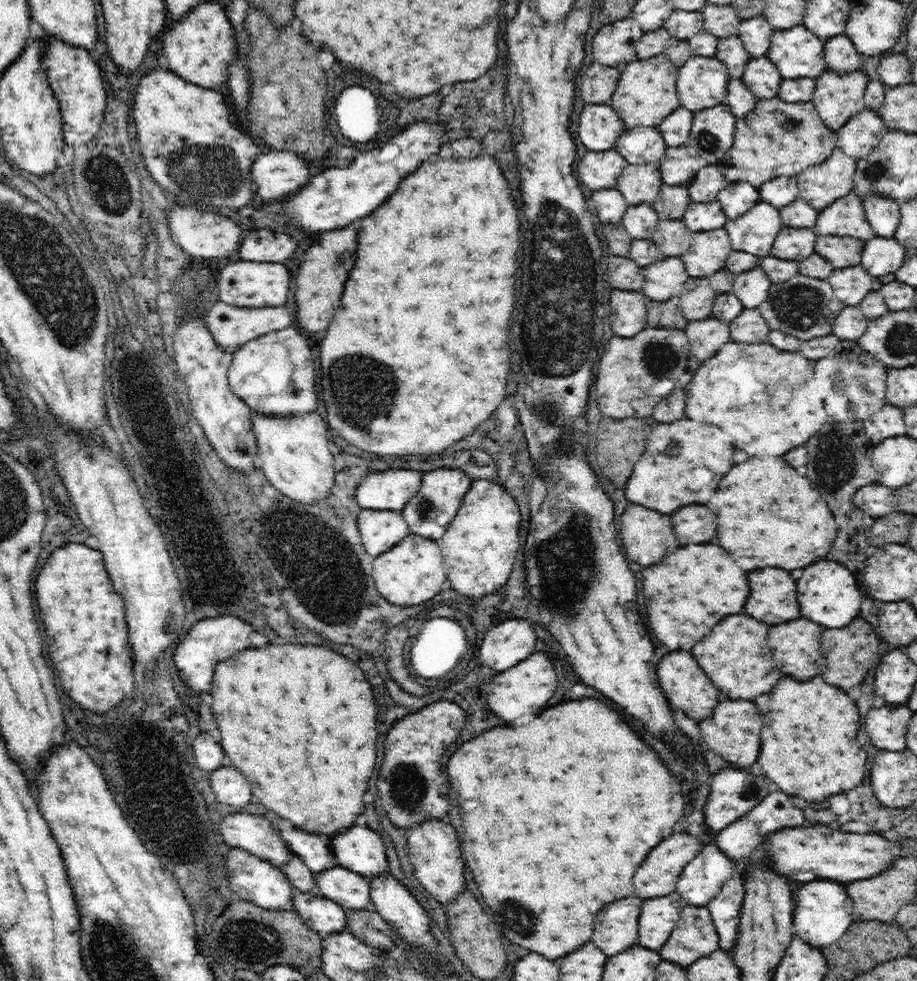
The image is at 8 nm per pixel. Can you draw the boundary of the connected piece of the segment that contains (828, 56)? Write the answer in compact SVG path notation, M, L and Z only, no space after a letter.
M844 34L832 36L824 43L824 58L826 69L844 76L859 68L860 53L854 43Z

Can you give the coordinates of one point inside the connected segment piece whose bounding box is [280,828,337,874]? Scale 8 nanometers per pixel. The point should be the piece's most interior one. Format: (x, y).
(313, 849)

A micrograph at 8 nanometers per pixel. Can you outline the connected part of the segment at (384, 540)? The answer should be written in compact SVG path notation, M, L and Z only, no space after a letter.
M362 509L357 520L361 544L376 559L408 536L409 528L401 511Z

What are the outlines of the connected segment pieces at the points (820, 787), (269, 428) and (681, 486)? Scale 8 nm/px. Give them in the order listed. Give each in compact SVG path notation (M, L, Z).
M820 676L798 682L782 678L772 692L758 696L756 706L764 718L762 750L758 762L772 782L786 794L822 802L832 794L848 792L864 780L866 750L850 738L858 734L858 708L844 690L826 684Z
M309 412L296 416L253 415L258 466L267 480L284 496L302 504L325 499L334 484L334 458L328 449L328 422L322 414Z
M678 420L672 424L658 424L646 444L646 452L634 466L626 482L626 498L662 514L676 512L680 506L704 504L718 488L718 480L732 468L734 446L730 438L714 426L696 424L692 420Z

